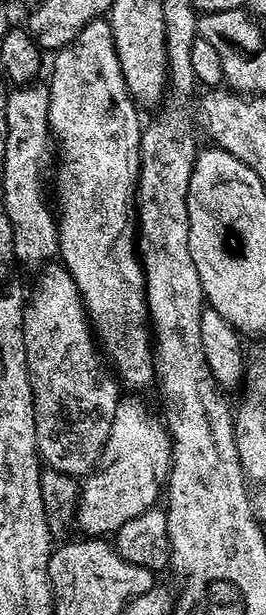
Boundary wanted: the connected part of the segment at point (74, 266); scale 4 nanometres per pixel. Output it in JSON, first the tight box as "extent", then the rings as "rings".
{"extent":[48,17,154,387],"rings":[[[99,17],[87,23],[74,41],[55,52],[53,59],[56,60],[52,63],[52,83],[48,87],[48,126],[52,129],[55,146],[60,146],[56,203],[54,199],[60,236],[58,259],[64,262],[63,270],[80,294],[80,302],[88,312],[89,324],[107,362],[121,380],[124,378],[130,386],[140,387],[144,379],[154,375],[154,347],[149,332],[148,335],[144,332],[144,322],[146,325],[150,316],[145,273],[138,254],[138,223],[134,218],[140,182],[142,118],[136,112],[138,104],[122,77],[122,65],[118,65],[118,53],[114,49],[112,24],[107,18]]]}

